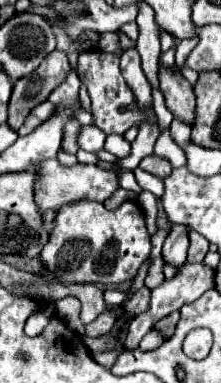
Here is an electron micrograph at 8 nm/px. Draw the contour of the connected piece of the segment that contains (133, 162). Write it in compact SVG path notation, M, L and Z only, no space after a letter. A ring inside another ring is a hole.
M155 123L155 127L149 125L145 129L139 129L137 139L131 143L131 155L125 157L125 159L121 159L121 161L117 161L117 165L123 167L123 169L131 169L133 171L143 157L147 157L147 155L153 153L153 145L155 145L157 137L159 137L157 123Z

